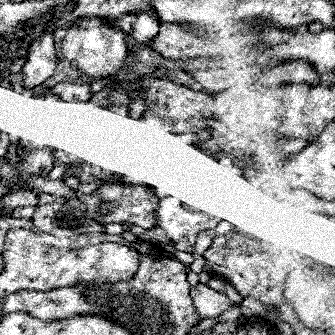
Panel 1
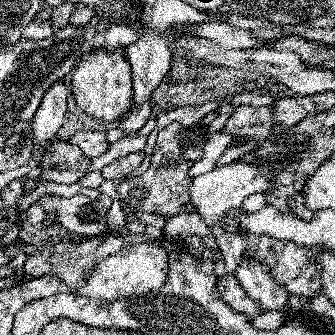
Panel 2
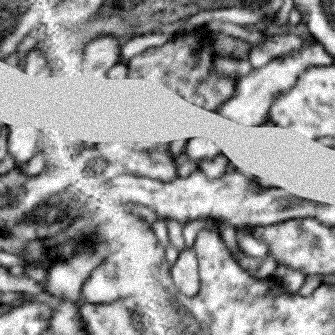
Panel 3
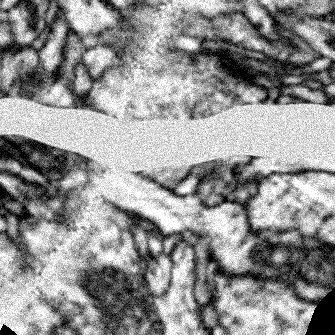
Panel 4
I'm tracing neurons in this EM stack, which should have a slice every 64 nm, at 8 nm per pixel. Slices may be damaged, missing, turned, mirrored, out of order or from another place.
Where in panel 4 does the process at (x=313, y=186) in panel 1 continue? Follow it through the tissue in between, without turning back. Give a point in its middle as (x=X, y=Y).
(x=315, y=198)

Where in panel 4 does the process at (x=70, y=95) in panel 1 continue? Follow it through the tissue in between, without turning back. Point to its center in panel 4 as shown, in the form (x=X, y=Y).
(x=95, y=61)

